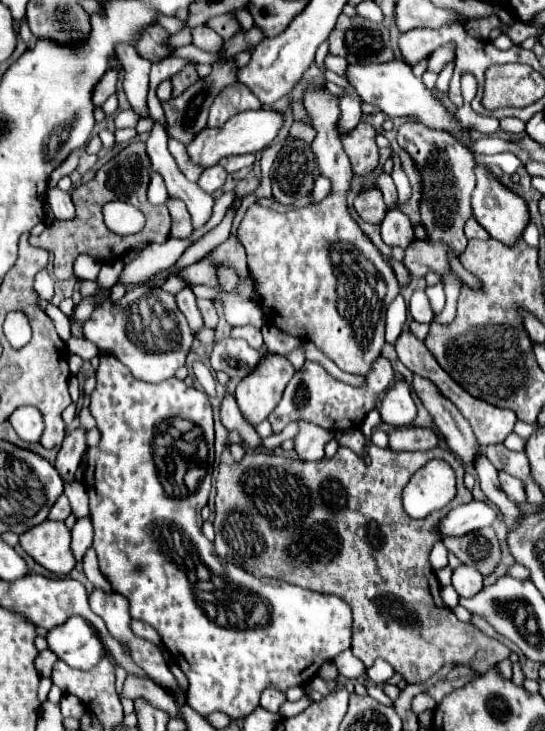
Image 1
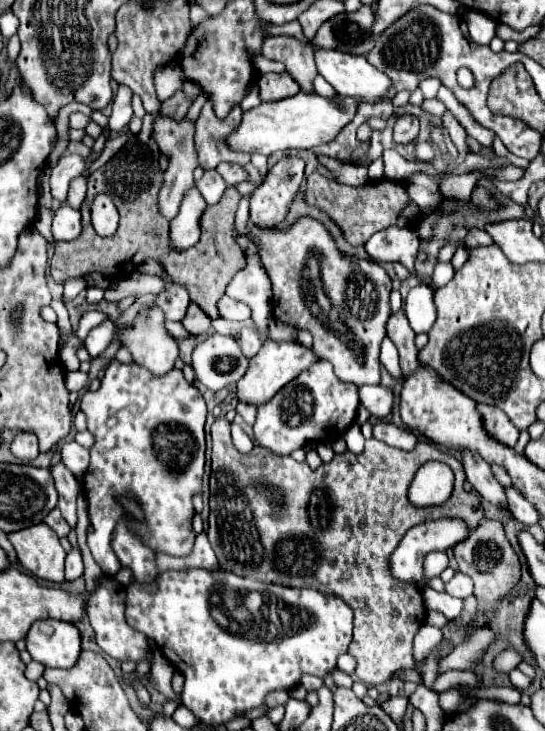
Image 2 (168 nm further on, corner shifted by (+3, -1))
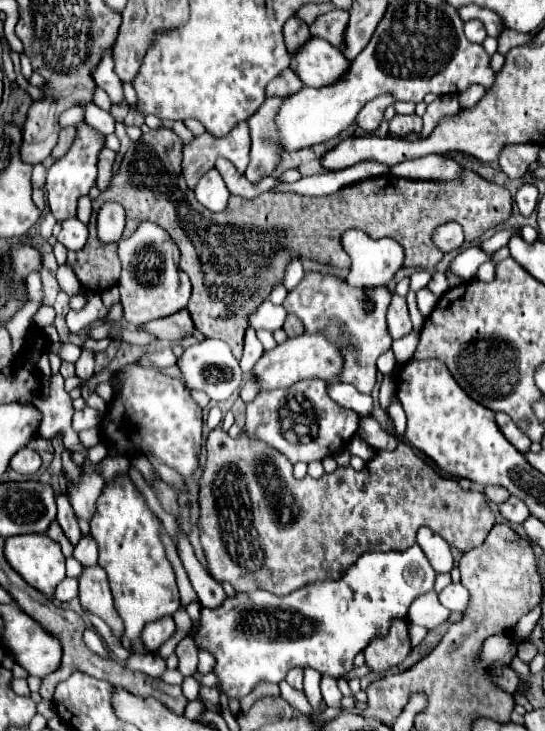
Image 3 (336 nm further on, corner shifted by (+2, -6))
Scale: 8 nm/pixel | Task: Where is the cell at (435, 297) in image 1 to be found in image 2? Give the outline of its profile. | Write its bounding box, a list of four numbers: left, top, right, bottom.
[432,260,454,290]

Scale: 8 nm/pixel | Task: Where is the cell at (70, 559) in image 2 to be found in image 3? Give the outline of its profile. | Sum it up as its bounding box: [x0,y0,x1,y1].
[53,577,79,601]

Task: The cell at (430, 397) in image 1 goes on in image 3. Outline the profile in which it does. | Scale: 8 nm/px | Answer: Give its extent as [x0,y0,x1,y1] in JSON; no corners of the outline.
[499,495,529,523]

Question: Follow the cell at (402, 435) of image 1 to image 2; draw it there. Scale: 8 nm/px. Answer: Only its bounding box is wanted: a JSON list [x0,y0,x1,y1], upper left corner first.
[372,422,418,450]

